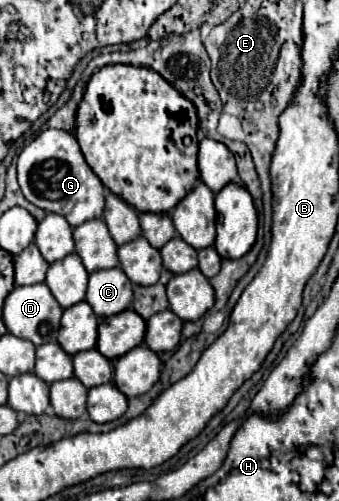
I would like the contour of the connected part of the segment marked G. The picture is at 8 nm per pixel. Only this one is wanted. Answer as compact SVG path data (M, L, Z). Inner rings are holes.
M46 129L22 149L18 157L18 185L32 205L62 215L70 227L102 217L106 187L88 167L76 137L62 129Z

